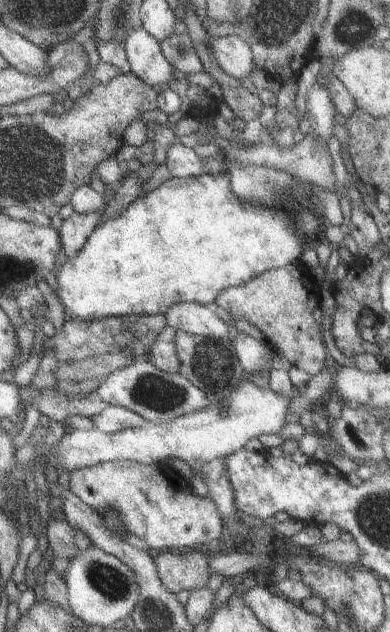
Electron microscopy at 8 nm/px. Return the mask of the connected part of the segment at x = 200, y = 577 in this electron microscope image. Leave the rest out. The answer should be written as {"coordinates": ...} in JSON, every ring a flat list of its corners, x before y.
{"coordinates":[[202,549,165,551,153,554,161,583,177,594,183,589,205,587,209,573,209,556]]}

